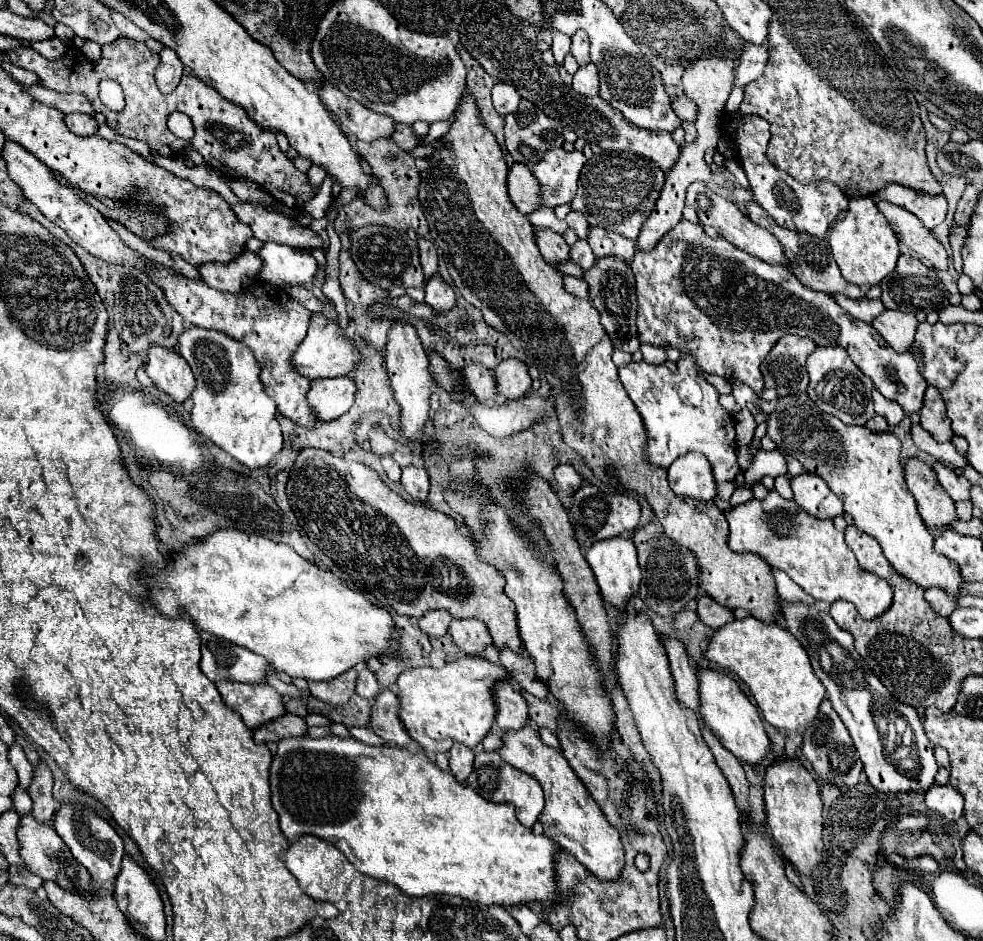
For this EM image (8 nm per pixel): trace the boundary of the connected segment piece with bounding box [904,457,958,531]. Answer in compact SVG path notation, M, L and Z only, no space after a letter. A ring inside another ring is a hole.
M918 457L910 459L904 465L904 479L928 529L944 531L954 519L958 519L954 501L948 499L948 493L940 487L940 483L936 483L936 473L930 465L920 461Z

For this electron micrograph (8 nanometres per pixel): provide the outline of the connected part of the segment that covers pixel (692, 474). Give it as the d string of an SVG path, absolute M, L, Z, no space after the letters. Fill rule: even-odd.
M696 453L682 455L668 467L668 483L680 497L710 501L718 495L718 485L716 479L712 479L712 467L708 459Z

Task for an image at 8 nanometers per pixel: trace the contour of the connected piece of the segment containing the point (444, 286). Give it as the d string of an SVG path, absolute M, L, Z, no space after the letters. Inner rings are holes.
M438 273L426 281L424 289L426 289L426 303L432 305L436 313L446 313L450 307L456 305L454 289Z

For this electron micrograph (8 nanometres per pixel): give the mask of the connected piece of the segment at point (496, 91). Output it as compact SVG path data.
M496 83L494 89L492 89L492 101L494 101L494 107L496 111L506 117L508 113L516 111L518 103L520 103L520 95L516 93L516 89L508 83Z

